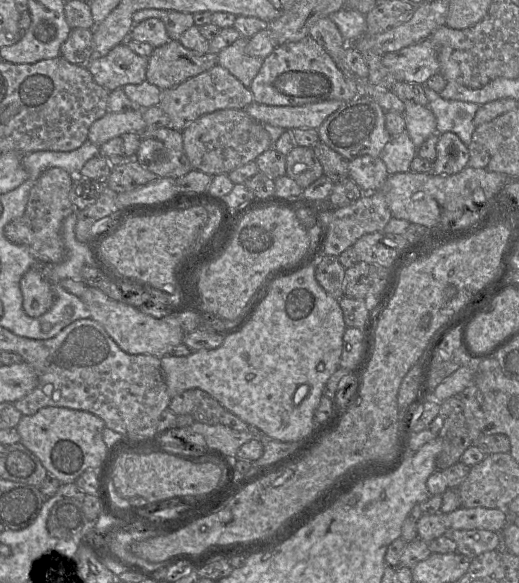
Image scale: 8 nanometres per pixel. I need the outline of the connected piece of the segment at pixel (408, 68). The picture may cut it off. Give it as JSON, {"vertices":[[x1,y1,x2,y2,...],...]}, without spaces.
{"vertices":[[429,39,384,54,382,62,398,81,421,85,440,70,436,49]]}

